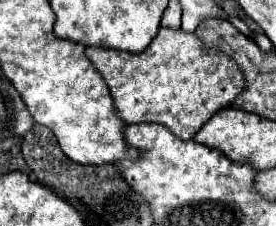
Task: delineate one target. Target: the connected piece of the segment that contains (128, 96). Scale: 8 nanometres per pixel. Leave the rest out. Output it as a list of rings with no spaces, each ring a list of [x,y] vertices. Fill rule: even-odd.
[[[160,27],[154,41],[142,53],[124,53],[88,47],[86,57],[104,77],[118,117],[130,123],[160,123],[180,139],[192,139],[196,131],[222,107],[228,107],[244,89],[238,65],[222,51],[206,49],[194,33]]]

